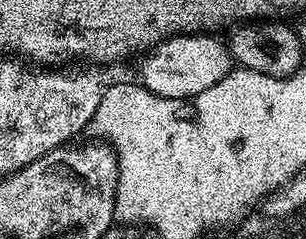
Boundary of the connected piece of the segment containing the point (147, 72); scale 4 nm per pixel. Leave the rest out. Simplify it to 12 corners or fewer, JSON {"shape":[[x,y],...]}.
{"shape":[[207,32],[176,34],[143,57],[140,85],[193,100],[236,66]]}

